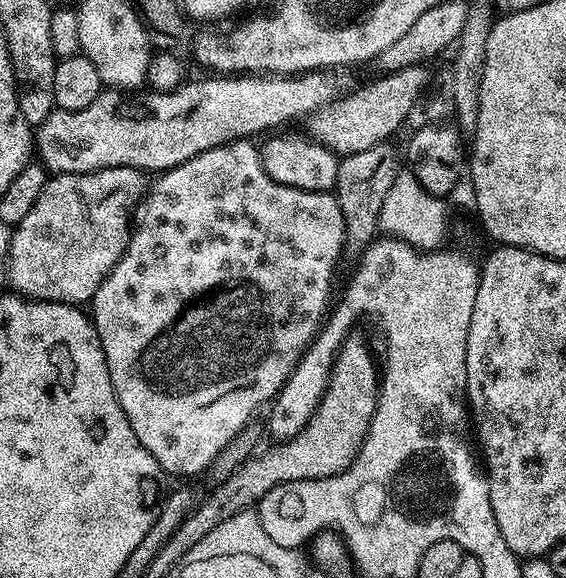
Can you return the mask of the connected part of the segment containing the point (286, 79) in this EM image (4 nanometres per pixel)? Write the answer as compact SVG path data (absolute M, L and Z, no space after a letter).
M335 72L208 75L205 81L181 83L171 93L121 92L108 87L82 111L53 109L43 123L35 126L34 149L52 175L93 173L114 167L141 171L173 169L199 153L232 141L255 138L255 133L279 130L287 126L287 121L307 118L331 104L338 97L332 73Z

